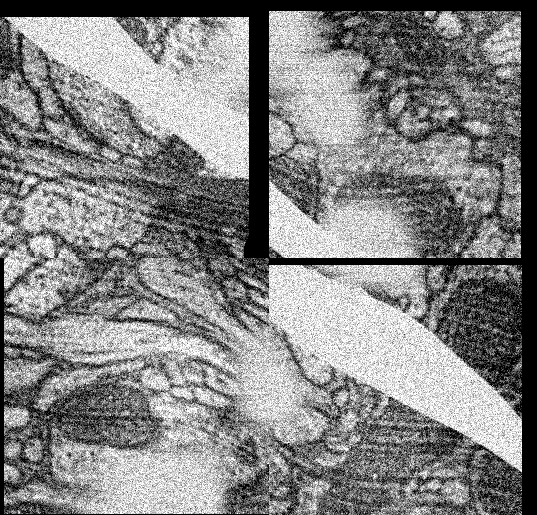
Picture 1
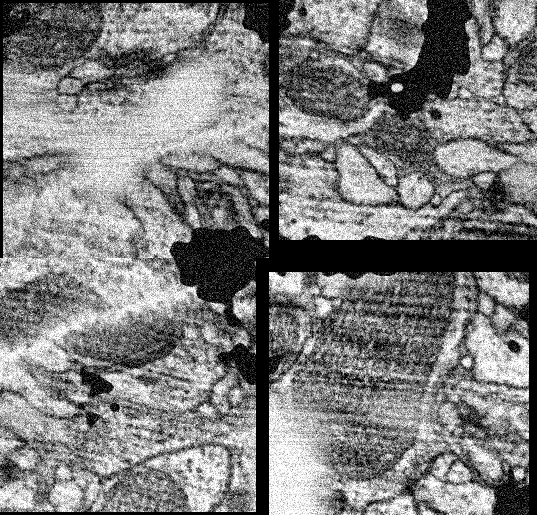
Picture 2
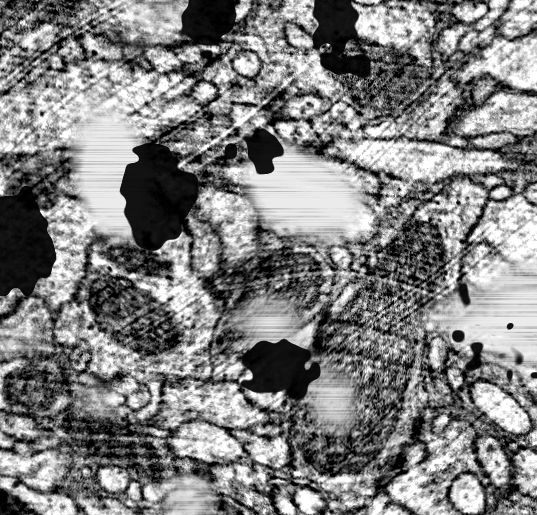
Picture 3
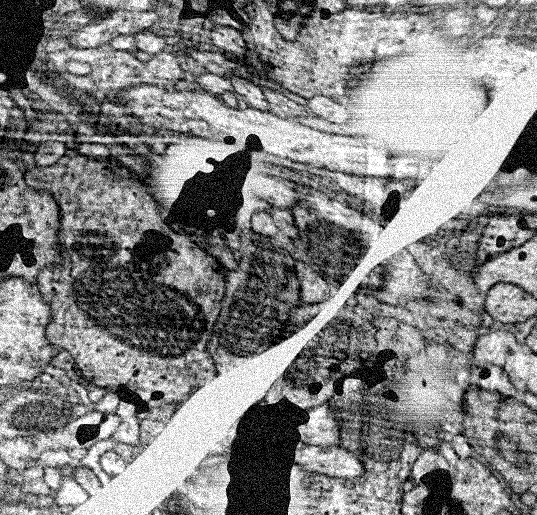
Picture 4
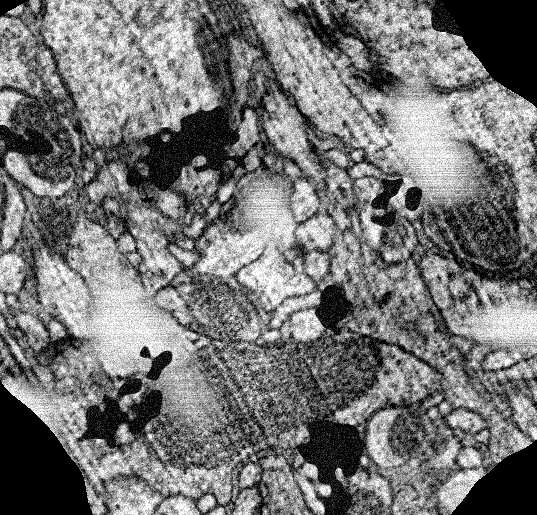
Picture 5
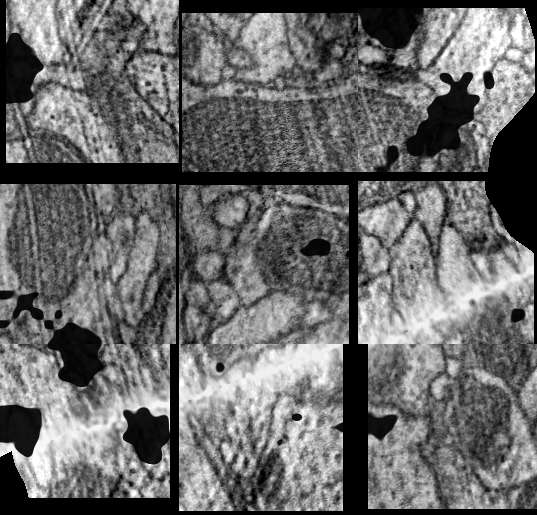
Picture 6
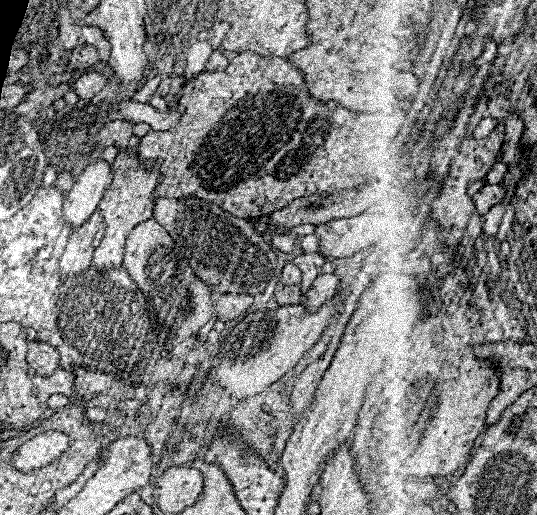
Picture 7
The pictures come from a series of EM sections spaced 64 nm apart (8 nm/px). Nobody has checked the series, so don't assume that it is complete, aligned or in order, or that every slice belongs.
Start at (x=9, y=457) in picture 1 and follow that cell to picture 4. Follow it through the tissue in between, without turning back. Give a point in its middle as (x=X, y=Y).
(x=487, y=15)

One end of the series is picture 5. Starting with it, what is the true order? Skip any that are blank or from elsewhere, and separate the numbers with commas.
5, 2, 6, 3, 1, 7, 4

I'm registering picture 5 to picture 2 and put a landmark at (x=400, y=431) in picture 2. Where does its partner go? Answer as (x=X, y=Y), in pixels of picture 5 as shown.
(x=214, y=451)

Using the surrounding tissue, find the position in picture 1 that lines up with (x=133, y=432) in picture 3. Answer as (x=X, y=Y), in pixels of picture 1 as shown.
(x=424, y=75)

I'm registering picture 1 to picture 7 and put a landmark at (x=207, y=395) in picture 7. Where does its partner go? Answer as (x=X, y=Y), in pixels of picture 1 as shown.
(x=363, y=496)

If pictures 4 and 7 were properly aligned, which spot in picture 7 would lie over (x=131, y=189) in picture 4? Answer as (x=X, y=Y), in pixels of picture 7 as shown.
(x=353, y=174)

